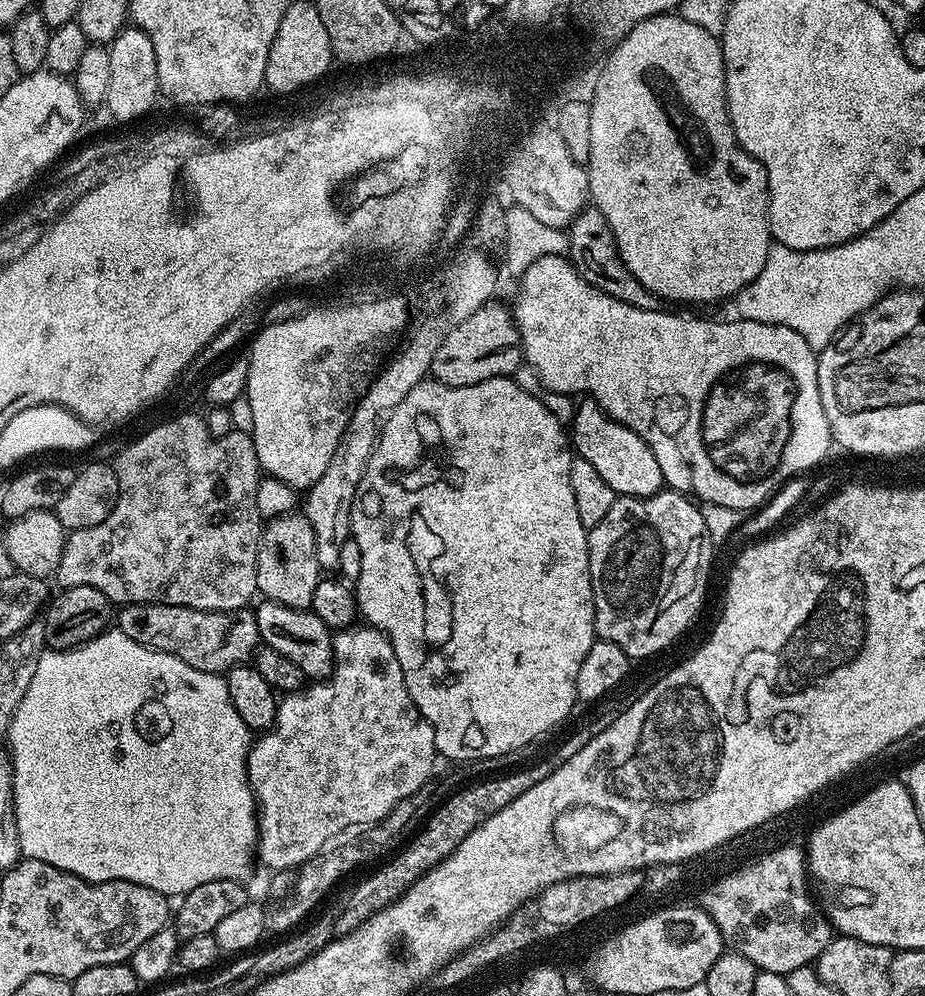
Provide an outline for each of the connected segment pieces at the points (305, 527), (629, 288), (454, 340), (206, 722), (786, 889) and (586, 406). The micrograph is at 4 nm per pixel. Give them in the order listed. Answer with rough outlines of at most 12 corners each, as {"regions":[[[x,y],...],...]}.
{"regions":[[[303,514],[260,533],[257,593],[308,610],[321,579]],[[596,207],[568,225],[567,259],[578,274],[630,306],[657,310],[620,261]],[[512,308],[451,325],[431,379],[474,386],[522,364]],[[105,630],[6,739],[21,853],[183,898],[258,839],[221,673]],[[805,849],[702,892],[725,945],[787,977],[834,938]],[[584,398],[570,444],[617,497],[665,487],[650,446]]]}

